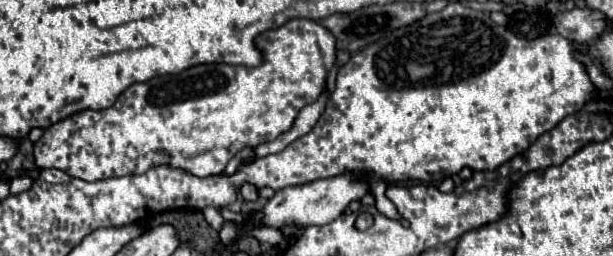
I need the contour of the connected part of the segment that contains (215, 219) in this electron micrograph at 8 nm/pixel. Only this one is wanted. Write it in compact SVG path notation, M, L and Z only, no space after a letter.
M207 207L207 209L203 209L203 215L205 215L207 223L209 223L209 225L211 225L215 231L223 229L223 225L225 225L225 219L221 217L221 213L219 213L215 207Z

